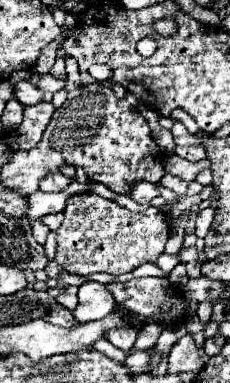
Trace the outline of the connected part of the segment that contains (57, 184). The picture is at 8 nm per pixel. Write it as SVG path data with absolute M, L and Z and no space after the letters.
M57 170L57 174L49 174L49 178L43 178L43 180L41 180L39 190L43 190L43 192L61 192L61 190L65 190L71 182L73 182L71 178L63 176L63 174Z

